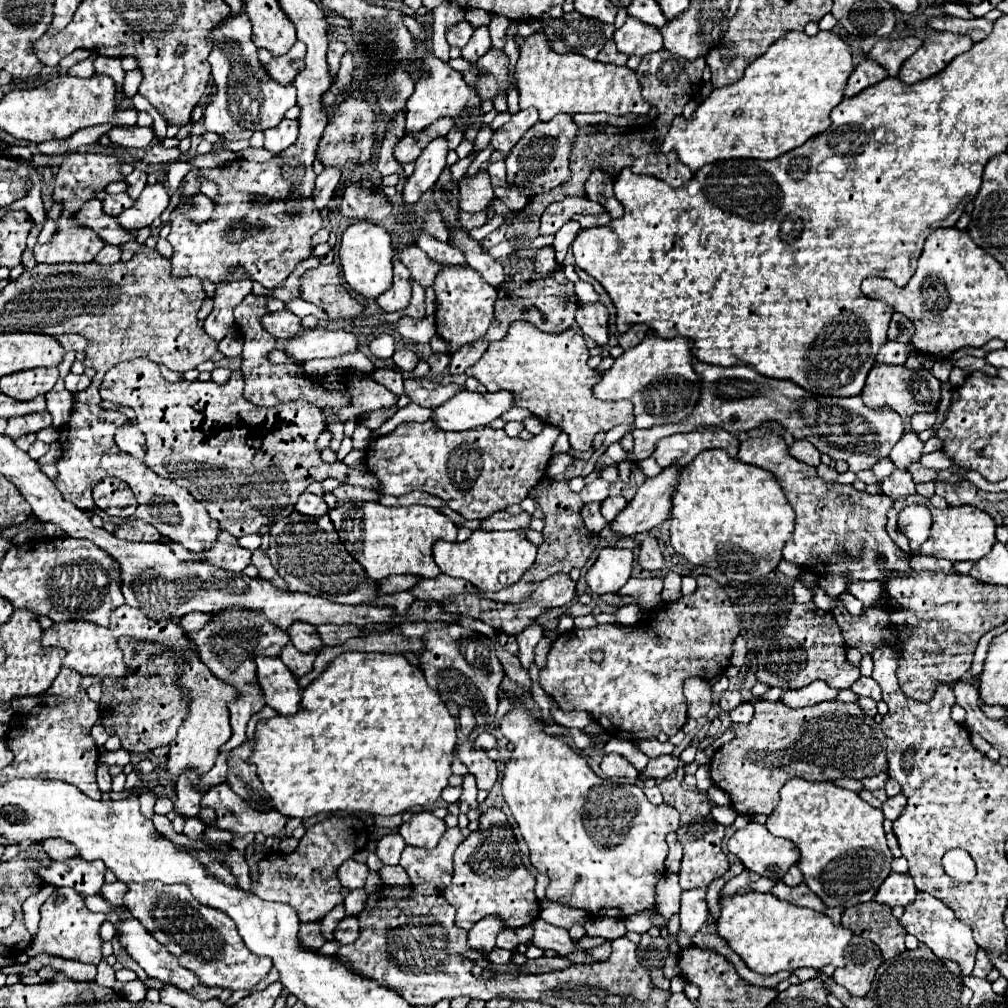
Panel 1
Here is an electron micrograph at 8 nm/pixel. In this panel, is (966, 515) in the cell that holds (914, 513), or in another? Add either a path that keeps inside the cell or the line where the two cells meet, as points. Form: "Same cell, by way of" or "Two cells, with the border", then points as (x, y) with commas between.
Two cells, with the border (908, 506), (909, 504), (924, 504), (932, 512), (932, 528), (930, 529), (930, 536), (929, 539), (921, 546), (921, 548), (919, 548), (918, 554)

